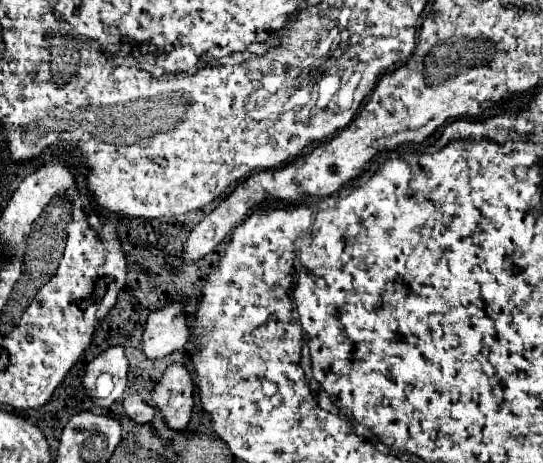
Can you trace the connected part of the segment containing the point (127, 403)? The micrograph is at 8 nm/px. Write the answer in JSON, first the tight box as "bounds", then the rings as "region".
{"bounds":[122,392,156,424],"region":[[[138,392],[128,394],[122,404],[124,404],[124,412],[126,412],[132,420],[136,420],[136,422],[140,422],[140,424],[150,422],[150,420],[154,418],[154,414],[156,414],[156,408],[150,406],[148,402],[144,402]]]}

